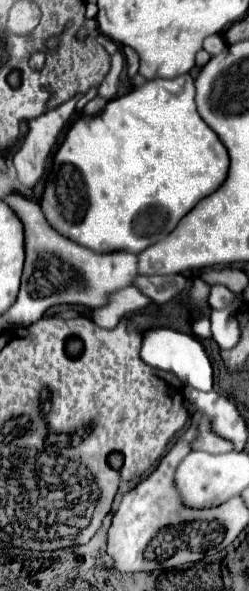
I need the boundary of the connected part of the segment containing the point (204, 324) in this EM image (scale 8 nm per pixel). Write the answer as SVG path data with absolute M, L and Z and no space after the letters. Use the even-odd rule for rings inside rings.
M201 317L201 319L193 321L191 331L193 331L197 337L201 337L201 339L211 339L211 337L213 337L213 335L211 335L211 329L209 329L209 319L207 319L207 317Z

